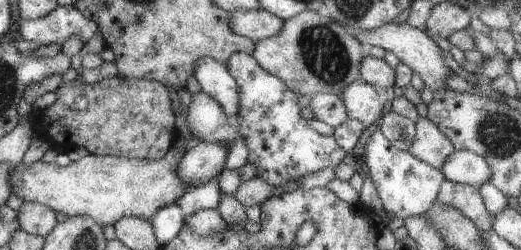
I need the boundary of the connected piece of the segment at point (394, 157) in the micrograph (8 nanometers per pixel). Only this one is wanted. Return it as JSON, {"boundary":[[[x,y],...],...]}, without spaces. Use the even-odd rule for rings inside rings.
{"boundary":[[[380,129],[368,139],[360,163],[369,171],[384,209],[396,213],[396,218],[400,221],[430,210],[437,200],[441,185],[446,181],[441,170],[416,159],[408,152],[396,149]]]}

